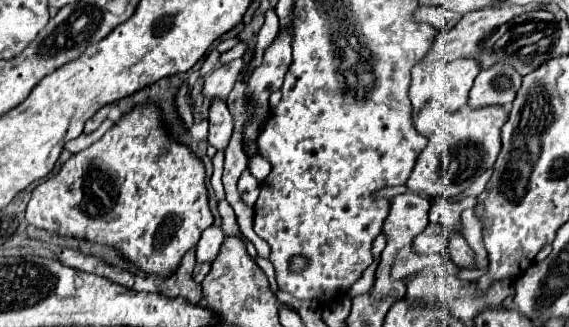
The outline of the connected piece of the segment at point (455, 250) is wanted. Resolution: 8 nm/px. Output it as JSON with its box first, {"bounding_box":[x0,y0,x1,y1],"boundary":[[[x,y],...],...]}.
{"bounding_box":[446,232,474,268],"boundary":[[[452,232],[452,234],[448,236],[448,246],[446,246],[446,250],[448,250],[450,258],[452,258],[458,266],[462,266],[462,268],[474,266],[474,252],[472,252],[472,248],[468,246],[468,242],[464,240],[462,234]]]}

